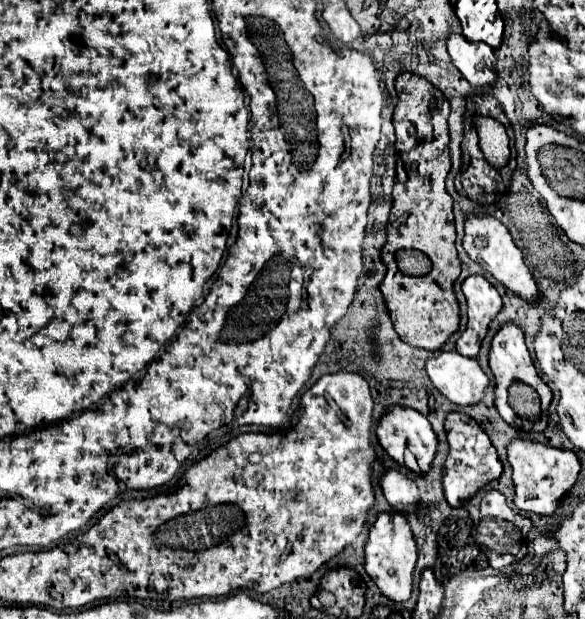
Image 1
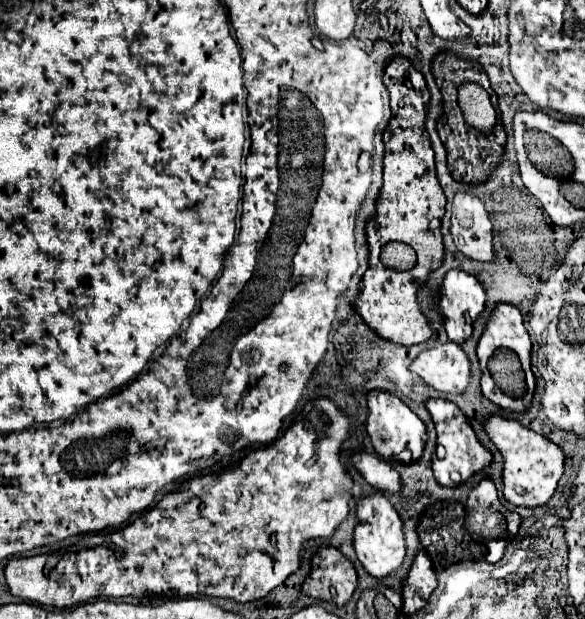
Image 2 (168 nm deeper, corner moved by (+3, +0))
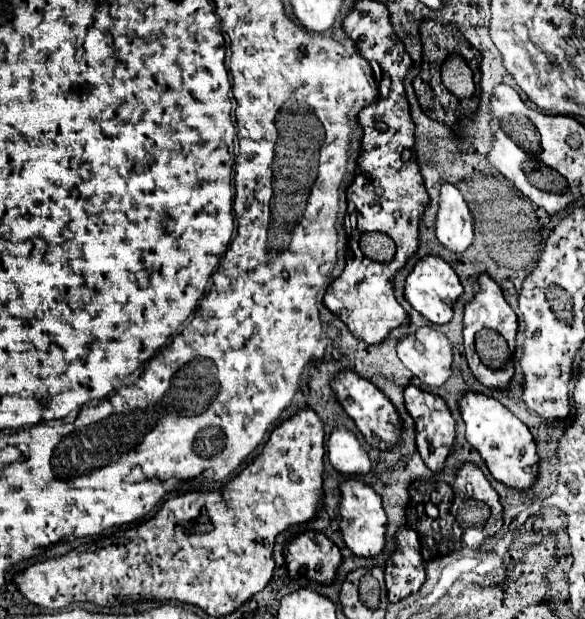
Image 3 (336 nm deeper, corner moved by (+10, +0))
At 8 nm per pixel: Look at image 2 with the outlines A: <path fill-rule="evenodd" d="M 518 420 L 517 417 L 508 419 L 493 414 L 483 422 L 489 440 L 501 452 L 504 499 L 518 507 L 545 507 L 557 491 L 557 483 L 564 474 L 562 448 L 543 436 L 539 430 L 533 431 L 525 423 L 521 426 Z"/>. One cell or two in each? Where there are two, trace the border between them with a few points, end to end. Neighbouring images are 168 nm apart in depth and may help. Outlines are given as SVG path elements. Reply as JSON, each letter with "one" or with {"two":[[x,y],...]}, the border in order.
{"A":"one"}

